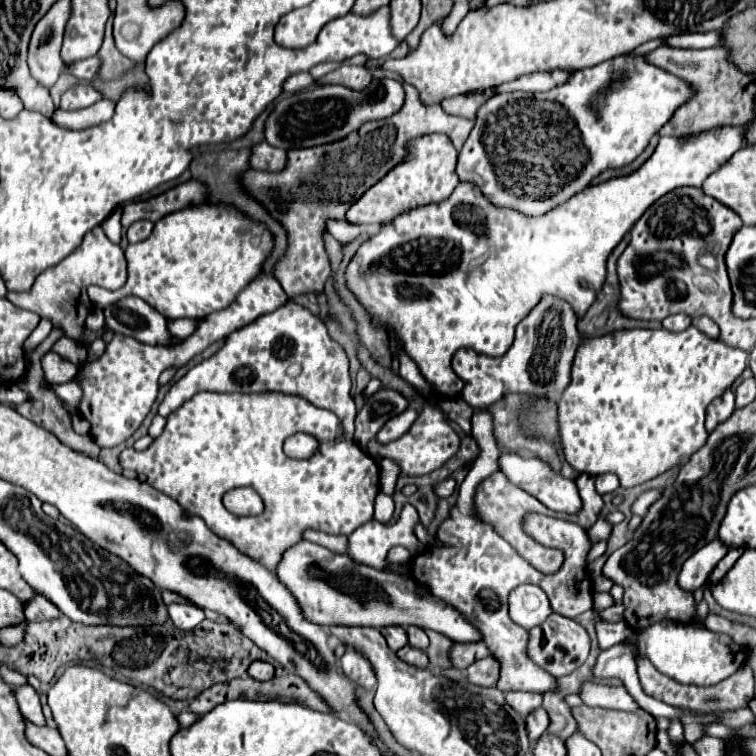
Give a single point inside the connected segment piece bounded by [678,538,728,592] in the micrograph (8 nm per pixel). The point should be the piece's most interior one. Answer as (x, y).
(699, 566)

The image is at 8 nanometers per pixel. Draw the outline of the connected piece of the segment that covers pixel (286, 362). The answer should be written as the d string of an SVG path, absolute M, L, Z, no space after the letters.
M286 302L282 308L232 332L214 356L196 364L170 388L158 408L158 414L166 418L194 394L204 390L244 394L282 392L288 396L300 396L318 408L334 412L342 420L346 438L352 440L356 406L350 396L350 388L352 382L344 348L330 338L326 324L308 308L296 302Z

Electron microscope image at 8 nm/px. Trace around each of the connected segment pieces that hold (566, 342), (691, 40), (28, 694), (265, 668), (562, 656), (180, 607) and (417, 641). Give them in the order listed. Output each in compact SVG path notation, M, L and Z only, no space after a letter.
M544 296L532 312L516 326L516 340L500 358L488 358L468 348L460 348L452 359L454 372L464 382L462 400L476 410L484 410L510 390L526 390L532 394L560 394L570 384L570 366L580 344L576 330L578 316L574 308L556 296Z
M696 32L696 34L680 34L666 38L674 48L712 48L722 42L722 32Z
M18 686L16 688L16 700L20 706L20 712L24 718L36 726L46 726L42 708L40 708L40 698L32 686Z
M256 660L256 662L250 664L248 672L250 672L250 676L256 678L256 680L270 680L270 678L274 678L274 666L272 666L270 662L260 662L260 660Z
M550 614L548 620L536 628L530 630L530 644L528 644L528 656L546 672L560 678L570 672L574 672L578 666L584 664L590 652L590 638L588 632L574 622L572 618L564 618L560 614Z
M184 602L168 604L168 614L170 614L172 622L176 624L176 628L180 628L180 630L192 630L206 618L202 608L192 606L192 604L184 604Z
M412 626L412 628L406 628L406 632L408 632L408 638L410 638L410 646L420 648L420 650L428 648L428 636L426 636L426 632L422 628Z

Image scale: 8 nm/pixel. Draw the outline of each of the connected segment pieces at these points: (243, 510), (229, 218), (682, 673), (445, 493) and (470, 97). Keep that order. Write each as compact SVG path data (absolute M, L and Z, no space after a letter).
M236 488L224 494L222 504L238 516L256 516L264 510L260 496L252 488Z
M216 204L188 206L180 212L160 218L154 224L150 238L146 238L144 242L128 245L124 251L128 262L128 280L120 290L112 292L100 286L90 286L90 300L94 302L94 306L106 308L124 296L138 296L168 320L176 318L202 320L206 314L224 310L236 300L236 296L246 288L246 284L262 272L262 262L266 260L270 250L272 236L266 230L266 226L248 220L238 210Z
M662 620L652 624L648 632L640 632L638 646L640 654L646 656L656 670L666 674L668 678L680 684L694 684L694 686L710 686L712 682L722 682L724 678L732 676L748 662L748 648L732 642L728 634L710 632L706 628L698 628L690 623Z
M446 478L446 480L442 480L442 482L438 482L436 486L434 486L434 492L436 492L436 496L440 496L440 498L448 498L456 491L456 480L454 478Z
M494 88L492 90L482 90L482 92L470 92L470 94L460 94L460 96L452 96L442 100L442 108L448 114L454 116L462 116L468 120L476 118L476 110L482 104L482 100L488 100L490 96L494 96Z

